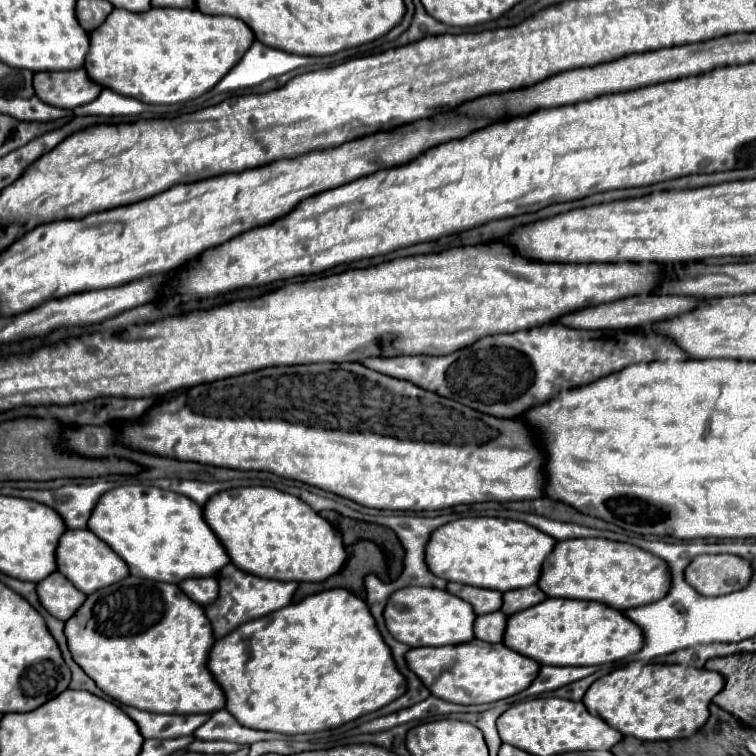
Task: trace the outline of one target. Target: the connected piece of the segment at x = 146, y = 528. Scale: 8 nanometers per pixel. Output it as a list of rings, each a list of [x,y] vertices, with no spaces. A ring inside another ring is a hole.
[[[122,485],[104,493],[104,497],[100,497],[96,509],[88,519],[88,529],[94,535],[98,535],[104,543],[108,543],[128,563],[130,573],[134,577],[180,583],[192,577],[216,575],[224,565],[230,563],[230,557],[222,547],[220,539],[212,533],[212,529],[204,521],[204,509],[184,495],[178,495],[174,491],[164,491],[158,487]]]

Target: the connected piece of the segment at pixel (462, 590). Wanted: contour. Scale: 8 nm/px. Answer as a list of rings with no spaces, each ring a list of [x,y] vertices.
[[[448,583],[446,589],[448,589],[452,595],[468,601],[478,615],[492,613],[492,611],[486,611],[486,609],[498,611],[500,605],[502,605],[502,593],[500,593],[500,591],[494,591],[494,589],[482,589],[482,587],[460,585],[460,583]]]

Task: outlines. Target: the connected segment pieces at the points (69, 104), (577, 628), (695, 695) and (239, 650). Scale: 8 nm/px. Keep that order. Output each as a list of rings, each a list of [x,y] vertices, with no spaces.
[[[74,69],[64,73],[36,73],[34,75],[36,97],[48,101],[48,105],[74,109],[94,101],[102,87],[96,85],[86,69]]]
[[[546,599],[508,619],[504,645],[540,665],[595,666],[614,663],[644,647],[644,633],[624,613],[596,601]]]
[[[630,663],[622,669],[616,669],[598,681],[590,685],[586,691],[582,703],[586,705],[588,713],[594,717],[600,715],[600,719],[608,721],[614,729],[618,729],[624,736],[638,737],[640,741],[672,741],[672,739],[686,739],[694,735],[710,717],[708,705],[720,689],[724,689],[724,677],[716,671],[706,671],[706,669],[696,669],[690,679],[686,679],[686,669],[680,665],[636,665]]]
[[[348,589],[322,591],[278,609],[268,617],[240,625],[240,629],[234,629],[228,637],[214,643],[208,667],[224,689],[226,711],[230,711],[242,725],[286,735],[336,729],[382,709],[402,697],[408,689],[408,681],[398,671],[392,649],[384,643],[366,601]]]

